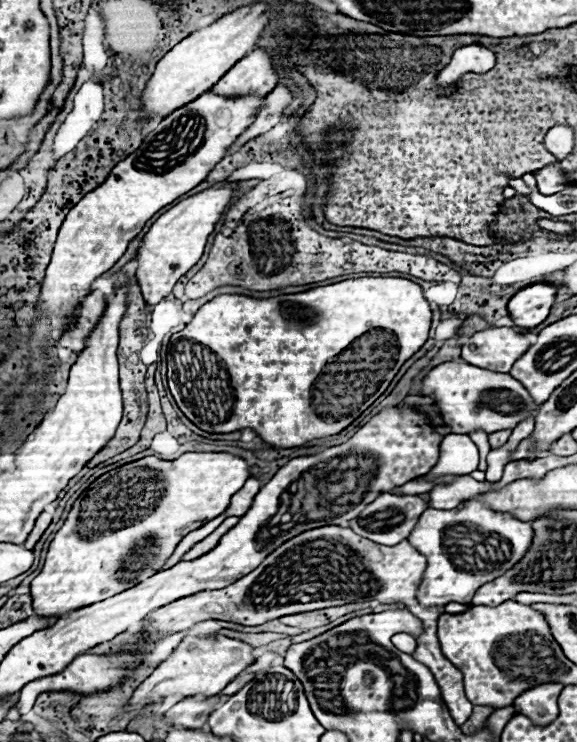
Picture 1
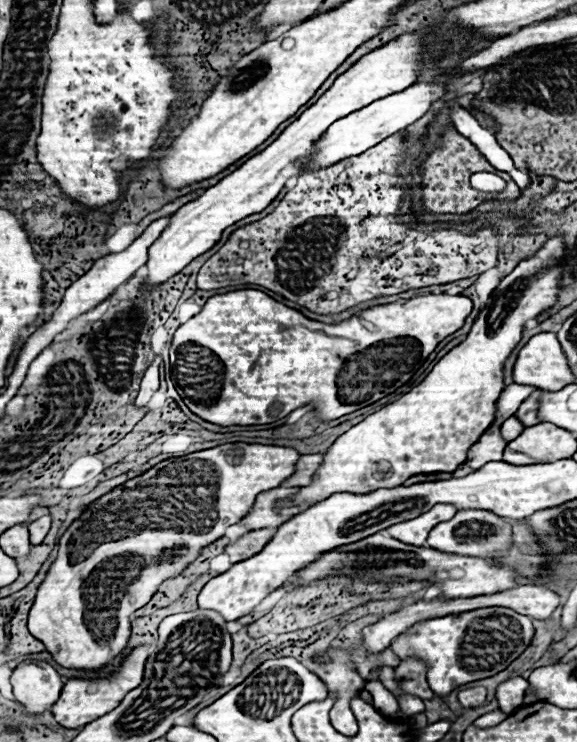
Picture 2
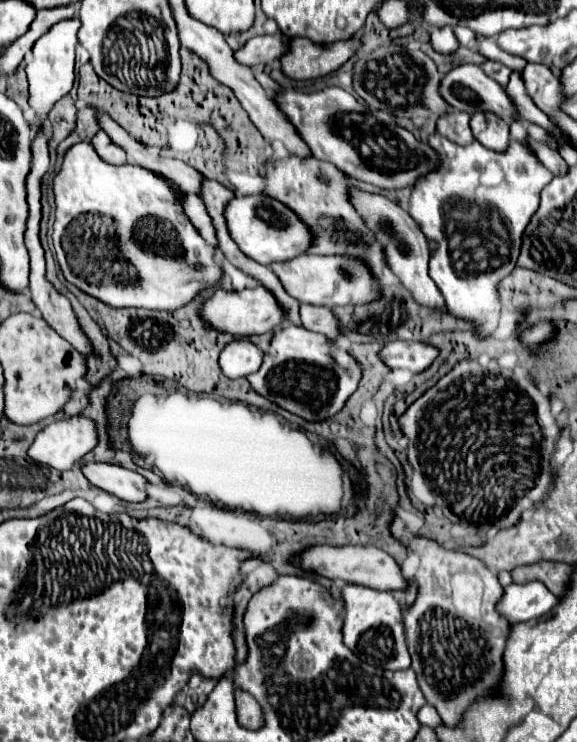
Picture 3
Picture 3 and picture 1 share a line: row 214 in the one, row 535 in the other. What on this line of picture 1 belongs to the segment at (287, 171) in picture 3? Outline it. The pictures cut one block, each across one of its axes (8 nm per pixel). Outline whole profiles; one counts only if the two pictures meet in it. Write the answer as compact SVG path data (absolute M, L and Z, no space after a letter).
M322 526L306 530L276 548L256 570L252 570L238 582L222 590L204 590L154 610L142 624L142 640L158 642L204 620L226 620L242 626L258 626L280 616L320 610L326 606L370 600L376 600L380 604L400 602L408 610L412 610L412 614L416 614L416 618L420 618L424 626L424 632L416 638L418 646L412 656L418 662L426 664L432 670L434 678L438 678L438 686L442 690L450 715L458 726L462 726L472 714L472 704L464 694L460 670L456 670L456 666L452 666L452 662L444 658L438 644L436 622L438 614L442 614L444 608L424 608L416 602L416 590L422 582L424 568L426 558L418 550L414 550L408 540L396 546L382 546L368 538L360 538L354 530L342 526Z

